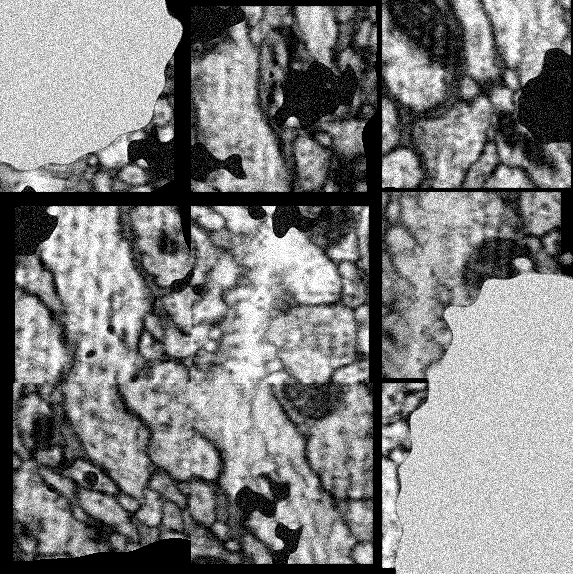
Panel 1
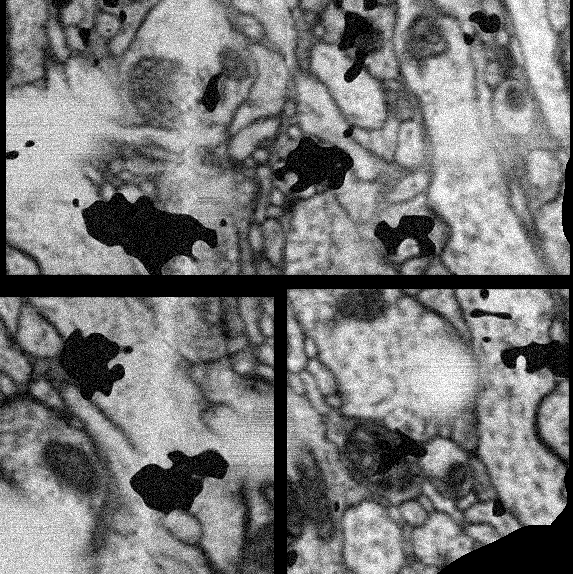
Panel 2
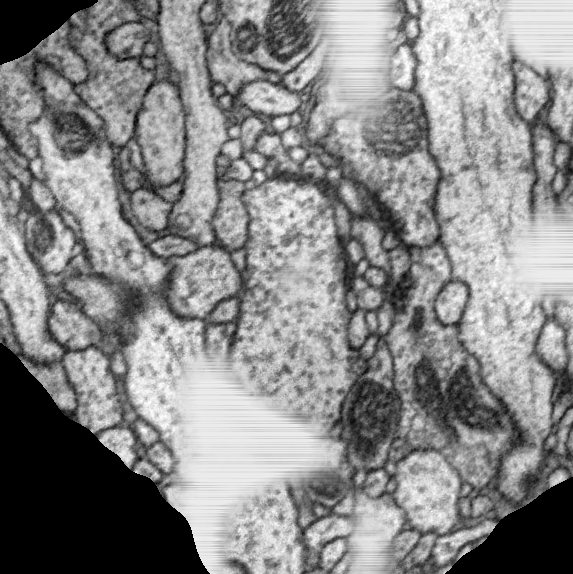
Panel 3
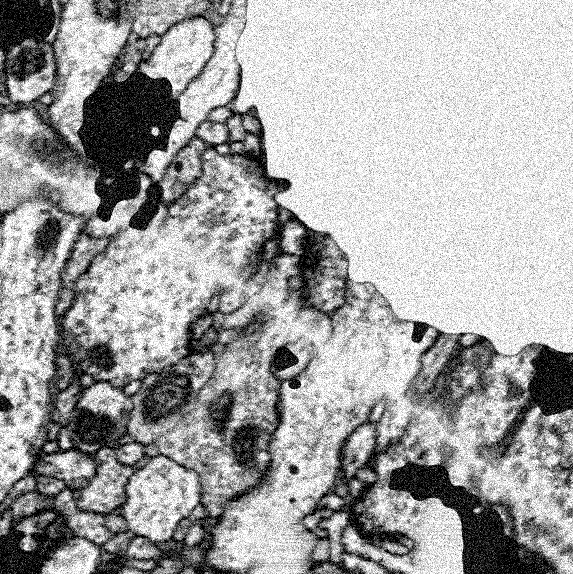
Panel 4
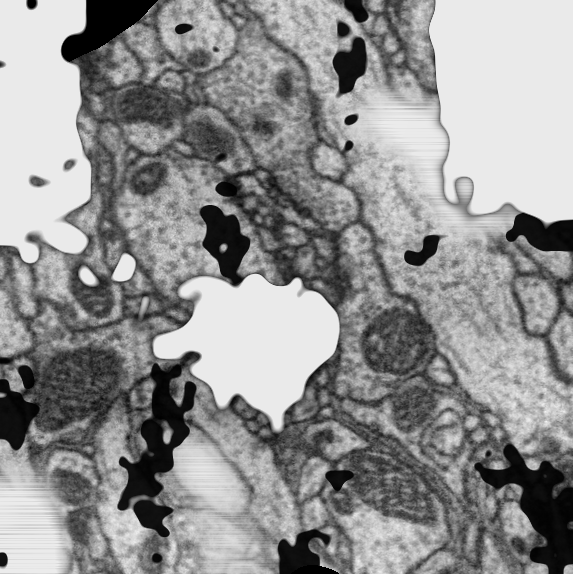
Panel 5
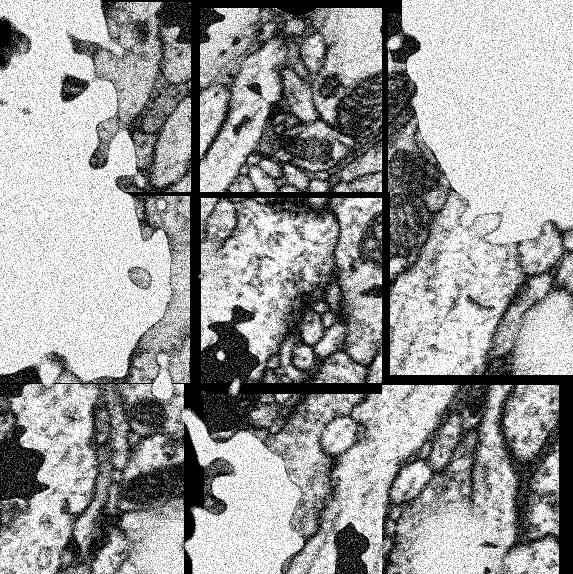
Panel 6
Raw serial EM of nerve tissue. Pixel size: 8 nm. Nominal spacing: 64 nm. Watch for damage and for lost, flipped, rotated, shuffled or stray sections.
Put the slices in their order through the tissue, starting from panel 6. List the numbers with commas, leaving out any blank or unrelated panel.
6, 5, 4, 3, 2, 1

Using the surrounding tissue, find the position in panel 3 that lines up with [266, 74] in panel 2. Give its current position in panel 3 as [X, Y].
[229, 59]

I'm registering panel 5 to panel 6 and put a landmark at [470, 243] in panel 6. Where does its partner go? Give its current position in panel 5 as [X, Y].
[467, 319]

